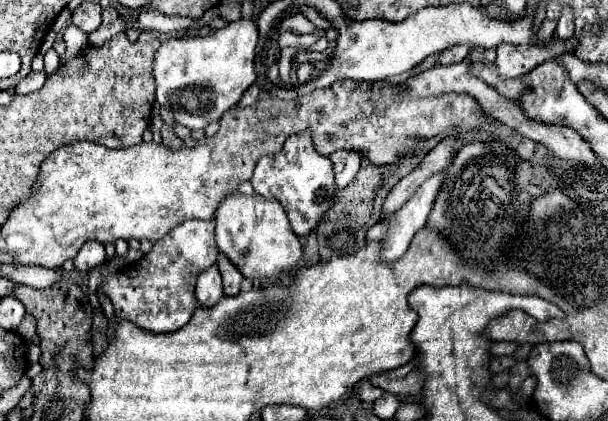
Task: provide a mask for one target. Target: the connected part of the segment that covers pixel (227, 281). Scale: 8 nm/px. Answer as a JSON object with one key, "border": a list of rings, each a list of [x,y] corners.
{"border":[[[218,253],[216,265],[218,265],[218,269],[222,273],[222,279],[224,279],[224,295],[238,295],[240,283],[242,283],[242,273],[222,253]]]}

